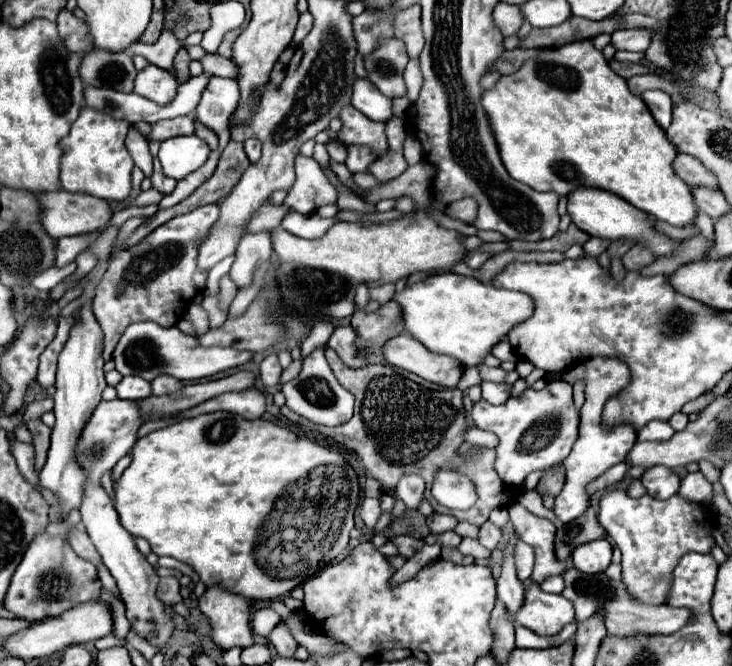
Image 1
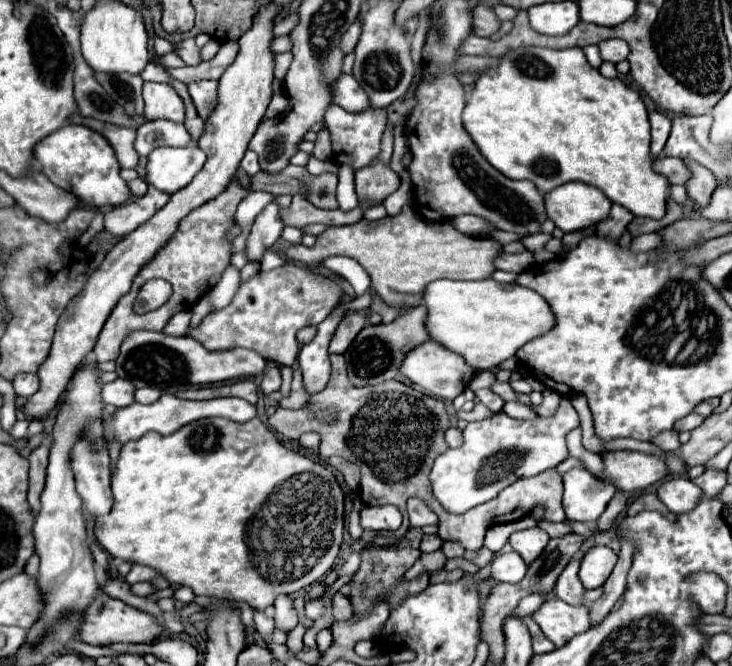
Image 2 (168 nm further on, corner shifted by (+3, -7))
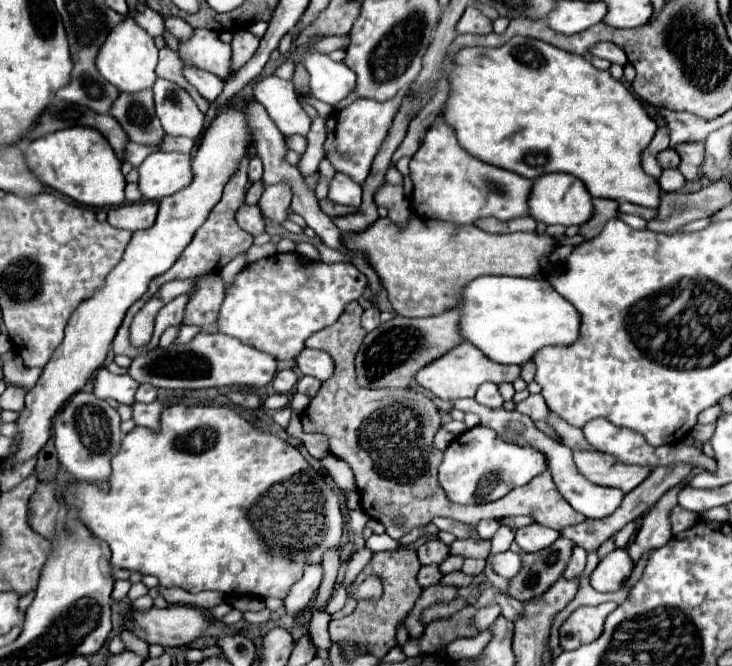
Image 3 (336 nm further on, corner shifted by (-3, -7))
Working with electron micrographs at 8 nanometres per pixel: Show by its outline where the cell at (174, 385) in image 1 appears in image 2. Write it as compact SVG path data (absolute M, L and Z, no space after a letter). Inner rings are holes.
M150 386L148 388L140 388L140 390L136 390L134 398L140 404L152 404L152 402L156 402L160 398L160 390L158 388L150 388Z

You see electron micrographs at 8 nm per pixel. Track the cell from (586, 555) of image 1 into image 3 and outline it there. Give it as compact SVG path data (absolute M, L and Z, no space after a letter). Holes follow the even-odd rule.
M616 548L598 562L594 572L590 574L590 584L598 592L616 592L624 586L632 568L634 562L630 562L626 550Z

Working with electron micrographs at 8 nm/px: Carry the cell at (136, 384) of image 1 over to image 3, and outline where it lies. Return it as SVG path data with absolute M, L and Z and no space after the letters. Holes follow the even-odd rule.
M100 368L94 378L94 394L98 398L112 398L120 404L134 404L134 394L138 390L138 382L130 380L126 374L118 376Z

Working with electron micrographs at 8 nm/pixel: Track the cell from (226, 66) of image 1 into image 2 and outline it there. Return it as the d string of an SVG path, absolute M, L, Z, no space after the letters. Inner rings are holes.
M184 38L180 42L174 42L176 54L188 64L188 66L198 66L200 64L200 54L198 54L198 46L194 42L194 38Z

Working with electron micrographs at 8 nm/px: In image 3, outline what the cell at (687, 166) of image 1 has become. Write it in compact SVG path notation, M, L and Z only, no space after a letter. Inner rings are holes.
M668 148L668 150L664 150L662 154L658 154L658 164L662 166L662 170L668 170L668 168L676 170L676 168L680 166L680 156L676 154L676 150Z

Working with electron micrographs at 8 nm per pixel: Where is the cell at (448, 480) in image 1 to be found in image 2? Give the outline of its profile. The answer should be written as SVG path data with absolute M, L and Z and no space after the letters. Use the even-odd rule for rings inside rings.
M564 396L558 412L552 418L540 416L536 420L524 422L498 412L492 418L468 422L462 432L462 446L446 450L434 462L434 468L430 472L434 496L452 514L464 514L466 510L492 500L504 486L510 486L520 478L536 476L564 462L568 458L566 434L578 426L580 416L576 414L570 400Z

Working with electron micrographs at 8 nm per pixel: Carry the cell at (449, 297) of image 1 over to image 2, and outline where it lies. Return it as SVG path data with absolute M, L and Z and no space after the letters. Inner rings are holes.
M492 278L470 280L470 282L434 280L426 286L424 304L428 308L426 328L432 336L432 340L462 354L466 358L466 362L478 370L488 370L488 368L498 366L500 362L516 356L516 350L520 350L520 346L524 346L532 338L538 338L540 334L546 334L556 324L552 318L552 308L548 306L548 302L540 294L528 290L526 286L502 284L502 282L496 282Z

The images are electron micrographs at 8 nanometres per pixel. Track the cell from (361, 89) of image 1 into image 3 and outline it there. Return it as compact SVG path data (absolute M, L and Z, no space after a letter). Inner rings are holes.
M310 54L304 60L310 74L310 92L314 98L336 106L356 90L356 74L340 62L330 60L326 54Z

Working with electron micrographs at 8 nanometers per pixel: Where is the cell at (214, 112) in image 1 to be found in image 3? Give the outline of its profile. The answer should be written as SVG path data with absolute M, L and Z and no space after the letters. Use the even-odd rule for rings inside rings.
M186 66L184 68L184 76L200 92L200 96L204 100L208 100L208 102L214 102L222 94L224 82L218 76L206 72L206 70L200 70L200 68L194 68L194 66Z

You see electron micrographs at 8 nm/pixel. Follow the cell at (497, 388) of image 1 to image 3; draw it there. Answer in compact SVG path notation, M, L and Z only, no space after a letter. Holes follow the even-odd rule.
M490 382L482 384L482 386L478 388L478 392L476 392L474 398L476 398L480 404L488 406L488 408L500 408L500 406L504 404L504 400L502 400L502 396L500 396L500 392L498 392L498 386L496 386L496 384L490 384Z

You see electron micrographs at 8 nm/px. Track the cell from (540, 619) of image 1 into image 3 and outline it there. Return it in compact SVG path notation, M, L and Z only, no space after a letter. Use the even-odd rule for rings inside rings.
M606 602L598 606L580 606L572 612L572 616L560 626L560 646L562 650L576 650L578 646L592 642L602 634L602 626L606 616L618 604Z

